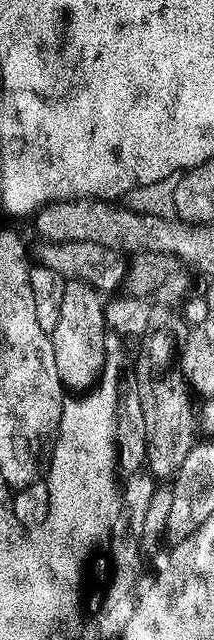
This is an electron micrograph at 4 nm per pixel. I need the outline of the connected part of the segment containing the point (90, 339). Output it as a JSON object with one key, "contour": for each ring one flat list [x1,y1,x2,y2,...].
{"contour":[[68,280,61,288,59,317,51,336,57,378,64,386,66,383,71,387,74,390,72,392,81,393,96,384,107,358,107,347,103,345,105,330,102,296,83,281]]}

